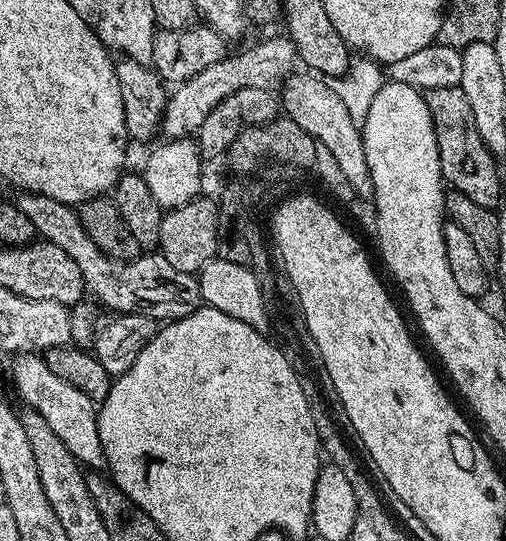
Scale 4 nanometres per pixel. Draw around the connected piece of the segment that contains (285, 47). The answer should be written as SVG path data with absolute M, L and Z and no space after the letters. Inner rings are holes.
M284 34L246 49L244 56L230 56L206 66L206 70L194 74L184 83L177 84L171 89L168 102L164 106L162 121L162 132L165 132L165 137L187 137L195 133L202 126L202 122L206 122L206 114L210 114L210 110L214 110L218 102L235 96L238 90L246 86L279 89L298 68L298 53L294 42Z

